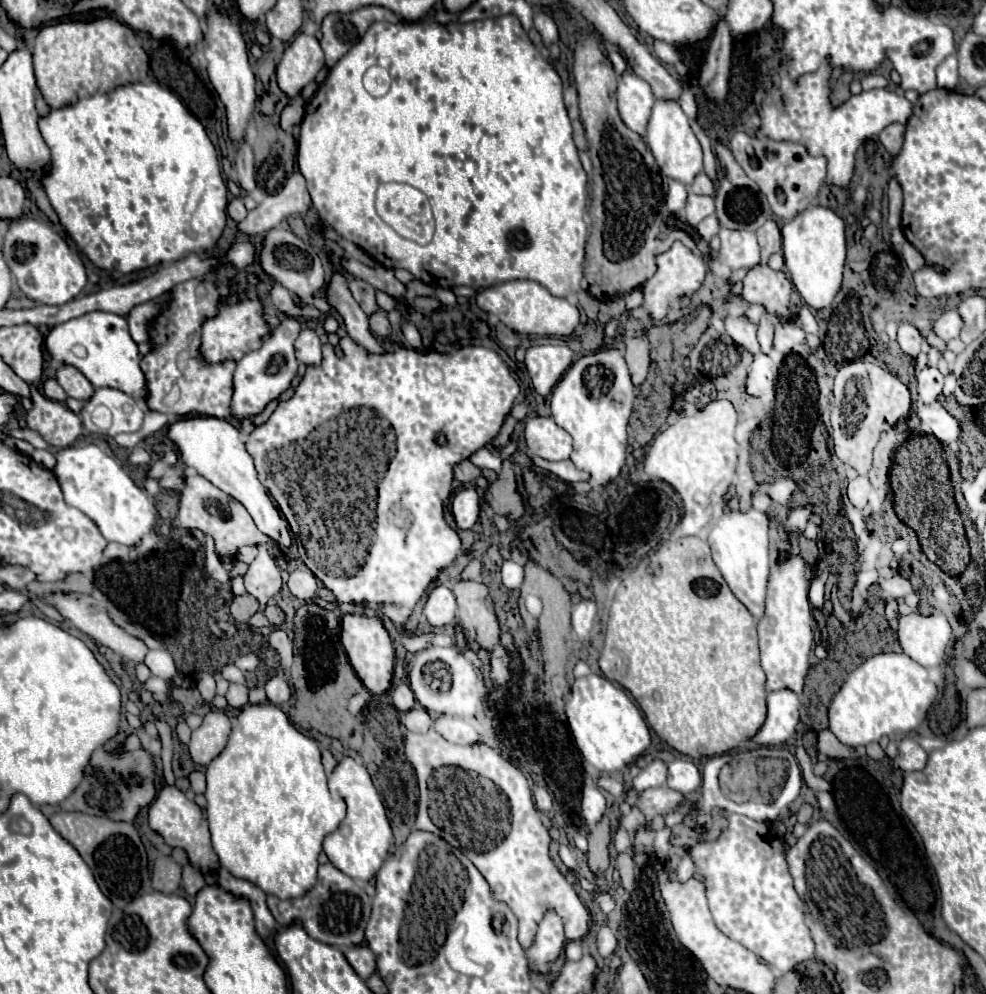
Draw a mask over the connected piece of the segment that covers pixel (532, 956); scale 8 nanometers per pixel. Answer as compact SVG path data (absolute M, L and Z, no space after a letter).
M548 911L548 915L540 923L534 945L526 953L530 967L538 971L548 971L548 965L562 953L564 943L566 937L564 937L564 927L560 923L560 917Z

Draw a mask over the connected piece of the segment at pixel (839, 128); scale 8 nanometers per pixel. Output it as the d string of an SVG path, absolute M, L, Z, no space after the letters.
M770 29L754 31L758 37L756 49L750 51L750 63L766 69L760 69L756 79L758 93L764 89L764 103L758 109L760 127L756 129L758 137L768 137L774 141L792 141L806 147L812 157L826 157L826 183L836 187L848 187L854 173L854 155L860 143L868 137L878 135L886 125L898 121L906 123L912 111L912 103L906 97L896 95L894 91L862 91L852 95L840 107L832 107L830 103L830 79L832 79L832 63L830 57L814 73L806 73L796 81L790 79L788 69L784 65L782 55L778 53L778 43Z

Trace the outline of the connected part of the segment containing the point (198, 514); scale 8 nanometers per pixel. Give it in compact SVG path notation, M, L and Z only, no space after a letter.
M186 471L184 473L184 489L180 493L180 503L178 503L178 523L182 529L192 531L198 529L204 535L210 535L214 539L214 553L220 557L220 561L230 561L236 557L234 551L238 551L244 545L258 545L262 543L264 535L252 521L250 513L242 503L238 503L234 497L228 493L220 491L214 487L208 479L204 479L198 473Z

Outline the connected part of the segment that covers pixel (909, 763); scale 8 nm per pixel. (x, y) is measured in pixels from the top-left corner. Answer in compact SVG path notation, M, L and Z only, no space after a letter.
M904 737L898 743L898 757L896 757L896 765L902 771L922 771L926 765L926 751L912 739L912 737Z

